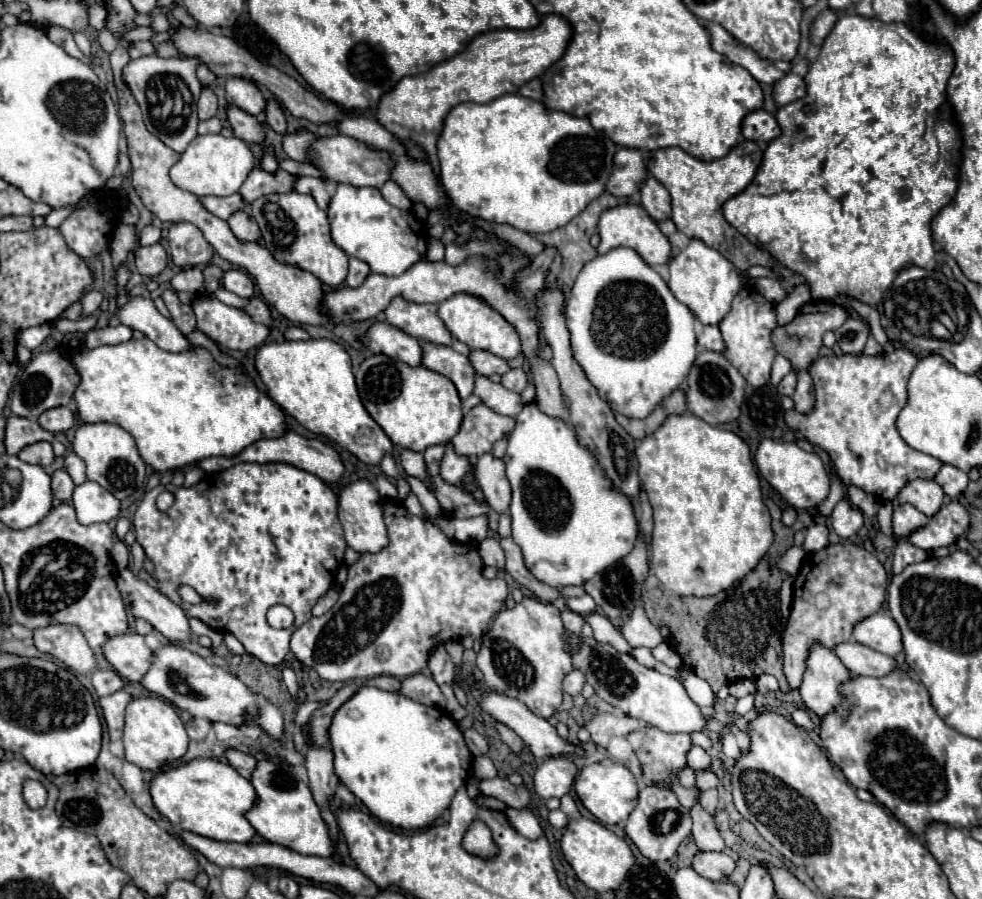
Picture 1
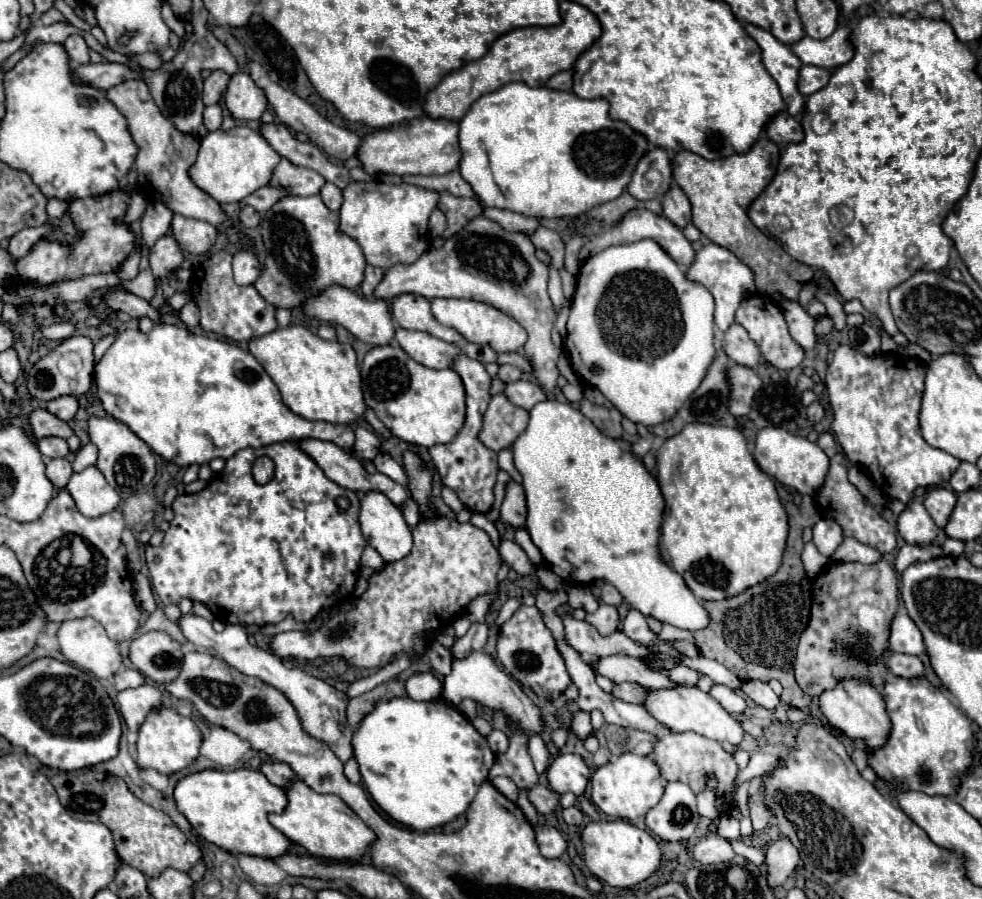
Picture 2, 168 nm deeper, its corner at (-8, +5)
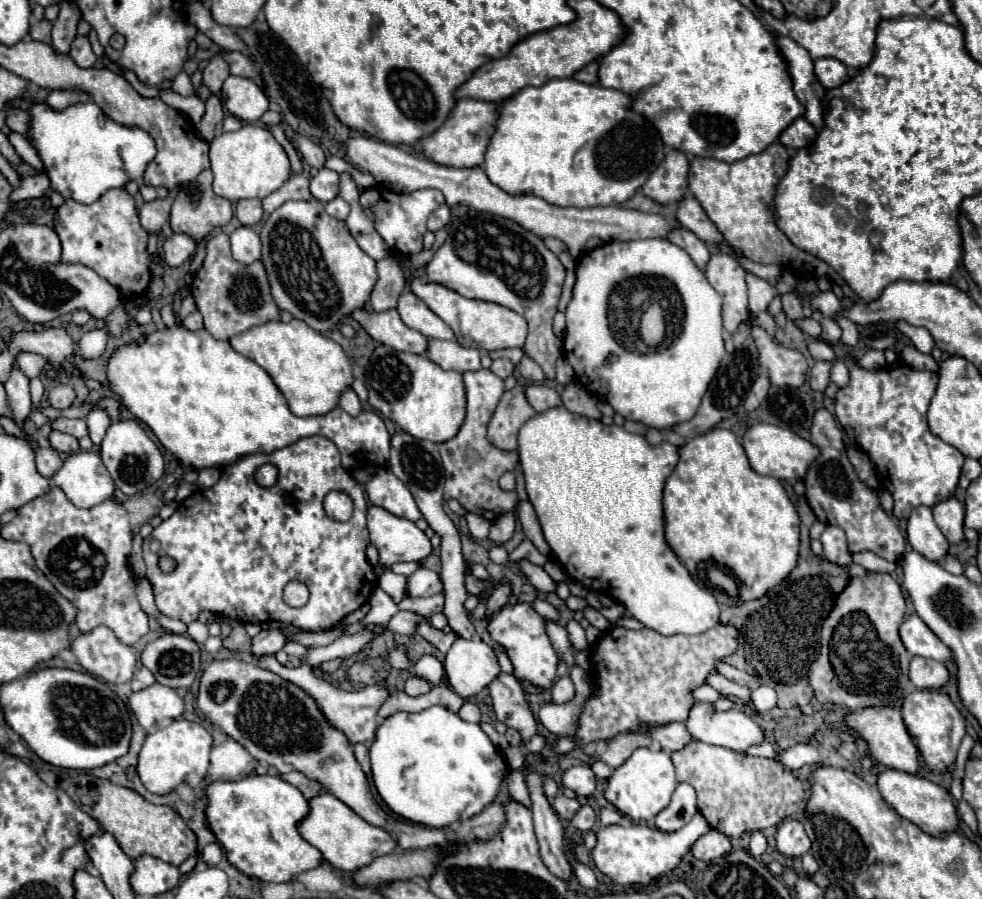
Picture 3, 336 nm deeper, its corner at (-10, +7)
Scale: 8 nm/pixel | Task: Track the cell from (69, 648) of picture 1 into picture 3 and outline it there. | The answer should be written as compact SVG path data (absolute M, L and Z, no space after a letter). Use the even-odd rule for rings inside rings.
M97 626L89 632L81 632L71 640L69 650L89 674L103 678L105 682L129 682L135 672L135 652L131 646L123 644L107 626Z

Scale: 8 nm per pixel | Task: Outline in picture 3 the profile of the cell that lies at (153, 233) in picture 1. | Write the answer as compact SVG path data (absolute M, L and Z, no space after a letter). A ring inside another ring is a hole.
M174 188L165 196L165 198L159 198L159 200L153 200L153 202L145 202L139 210L139 218L141 218L141 226L149 232L149 234L159 234L163 224L169 220L169 214L171 214L171 205L179 193L180 188Z

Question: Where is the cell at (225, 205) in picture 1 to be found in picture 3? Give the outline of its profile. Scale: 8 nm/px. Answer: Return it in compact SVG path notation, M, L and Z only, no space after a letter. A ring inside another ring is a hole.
M291 174L289 180L279 190L275 190L267 198L263 198L263 208L265 208L265 212L273 212L283 202L305 200L305 198L311 198L309 180L303 174Z

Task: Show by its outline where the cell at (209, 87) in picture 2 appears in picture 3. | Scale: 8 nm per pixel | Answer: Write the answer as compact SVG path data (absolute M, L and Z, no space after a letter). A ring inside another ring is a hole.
M221 56L211 58L211 62L203 70L203 82L205 82L205 86L213 94L221 92L221 86L223 86L223 82L225 82L227 76L229 76L229 66L227 66L227 62Z

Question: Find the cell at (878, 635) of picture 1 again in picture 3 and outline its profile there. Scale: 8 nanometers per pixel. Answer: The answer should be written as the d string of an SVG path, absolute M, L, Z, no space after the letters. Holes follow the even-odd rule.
M911 614L901 622L899 636L907 652L913 656L933 658L937 662L945 662L951 656L949 648L929 630L929 626L917 614Z

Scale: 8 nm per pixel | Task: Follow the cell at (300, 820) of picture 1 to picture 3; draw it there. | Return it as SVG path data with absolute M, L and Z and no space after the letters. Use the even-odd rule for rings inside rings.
M321 792L309 800L309 814L299 822L299 834L309 844L313 844L333 868L343 872L355 872L397 848L397 842L385 830L367 824L361 816L357 816L349 806L345 806L329 792Z

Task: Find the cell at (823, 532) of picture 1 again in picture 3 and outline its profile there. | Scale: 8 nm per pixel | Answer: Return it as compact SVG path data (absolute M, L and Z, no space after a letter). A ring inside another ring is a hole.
M827 526L825 532L821 534L821 544L823 544L823 554L829 562L841 566L851 562L851 552L847 548L845 532L839 526Z

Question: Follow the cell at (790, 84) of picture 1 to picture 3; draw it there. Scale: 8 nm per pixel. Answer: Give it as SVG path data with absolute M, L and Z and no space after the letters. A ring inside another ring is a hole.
M835 58L815 60L815 76L817 76L819 84L823 88L827 88L827 90L841 86L849 78L847 76L847 68Z

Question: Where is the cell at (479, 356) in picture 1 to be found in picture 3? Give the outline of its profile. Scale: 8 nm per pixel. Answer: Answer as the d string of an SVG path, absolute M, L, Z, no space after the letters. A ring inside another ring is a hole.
M523 356L521 358L521 362L519 362L519 372L521 372L521 376L523 378L527 378L527 380L537 380L539 384L545 380L545 374L543 374L543 370L539 368L539 364L535 362L535 360L531 360L529 356Z

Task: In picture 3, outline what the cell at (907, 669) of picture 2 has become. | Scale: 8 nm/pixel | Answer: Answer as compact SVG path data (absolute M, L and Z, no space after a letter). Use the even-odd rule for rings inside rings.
M915 656L909 664L909 680L917 688L941 688L947 682L947 676L947 668L937 660Z

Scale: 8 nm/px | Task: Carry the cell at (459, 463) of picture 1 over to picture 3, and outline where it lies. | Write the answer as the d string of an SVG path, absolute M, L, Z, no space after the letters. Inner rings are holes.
M473 370L465 372L465 390L467 390L467 416L451 440L439 444L439 454L445 468L445 500L455 498L463 504L467 512L473 512L477 516L483 516L487 520L495 520L507 512L513 510L517 504L517 492L505 492L499 488L497 480L503 472L515 470L519 464L517 452L503 452L497 450L487 440L487 422L491 414L495 412L495 406L499 398L503 396L503 380L497 378L491 370Z

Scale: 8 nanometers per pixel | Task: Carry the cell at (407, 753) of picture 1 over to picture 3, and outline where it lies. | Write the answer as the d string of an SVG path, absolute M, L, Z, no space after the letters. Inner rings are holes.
M443 706L415 714L395 712L385 718L375 732L369 758L381 800L401 818L429 828L443 828L479 814L493 802L507 774L501 752L479 724L465 722Z

